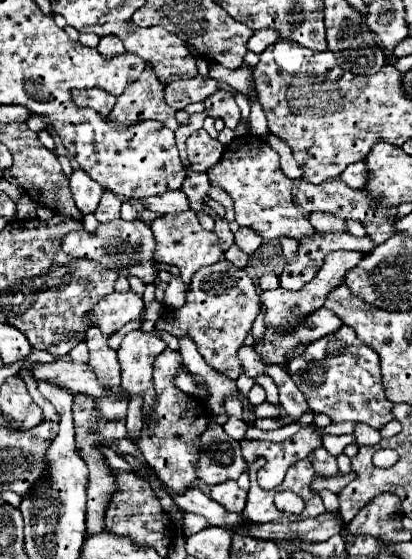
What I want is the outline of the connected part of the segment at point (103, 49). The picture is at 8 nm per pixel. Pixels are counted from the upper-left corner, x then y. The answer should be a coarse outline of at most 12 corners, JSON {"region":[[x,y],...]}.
{"region":[[115,35],[101,39],[97,51],[105,57],[125,53],[123,41]]}

